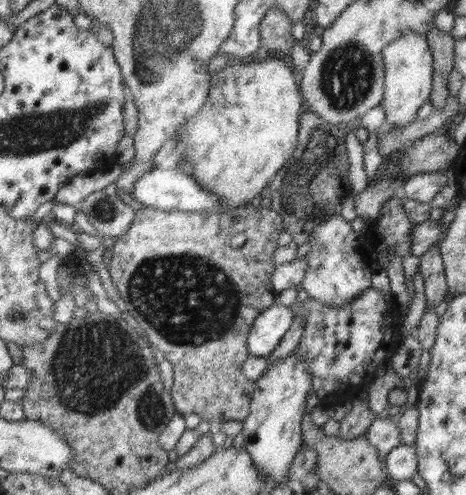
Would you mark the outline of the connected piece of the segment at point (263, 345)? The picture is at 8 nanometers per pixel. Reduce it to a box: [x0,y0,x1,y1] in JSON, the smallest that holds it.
[246,303,294,358]

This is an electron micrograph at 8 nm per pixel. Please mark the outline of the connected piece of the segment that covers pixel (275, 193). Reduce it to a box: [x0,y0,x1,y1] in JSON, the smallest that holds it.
[267,111,351,246]

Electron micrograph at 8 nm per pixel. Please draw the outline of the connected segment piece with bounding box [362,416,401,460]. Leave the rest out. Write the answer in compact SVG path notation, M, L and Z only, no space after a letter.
M390 416L374 419L368 427L362 440L372 444L378 449L380 460L385 460L386 455L396 446L401 446L400 429Z

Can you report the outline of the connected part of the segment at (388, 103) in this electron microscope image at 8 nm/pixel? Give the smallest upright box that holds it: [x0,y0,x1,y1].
[381,31,434,128]

